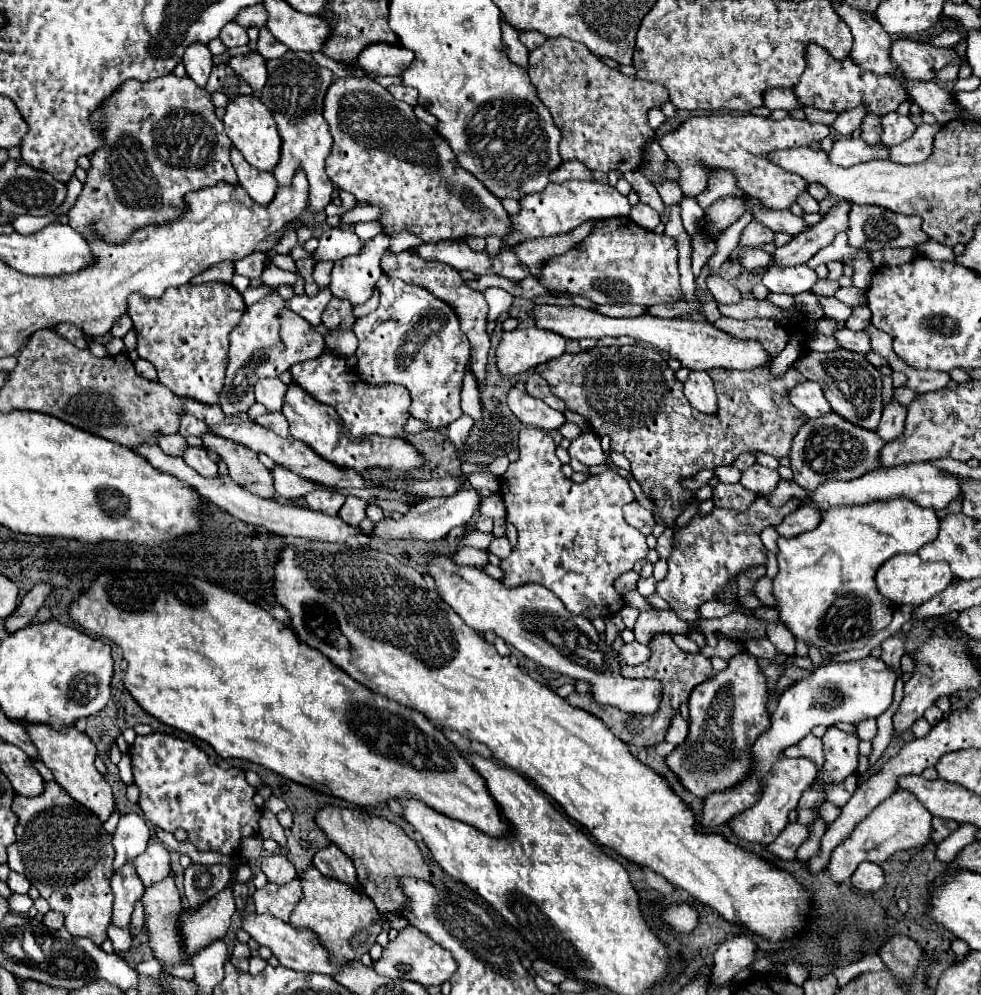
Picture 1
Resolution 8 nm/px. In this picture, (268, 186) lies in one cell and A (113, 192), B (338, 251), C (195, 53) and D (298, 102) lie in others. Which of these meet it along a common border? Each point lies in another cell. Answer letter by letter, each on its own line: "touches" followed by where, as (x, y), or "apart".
A: touches (232, 165)
B: apart
C: apart
D: touches (274, 178)

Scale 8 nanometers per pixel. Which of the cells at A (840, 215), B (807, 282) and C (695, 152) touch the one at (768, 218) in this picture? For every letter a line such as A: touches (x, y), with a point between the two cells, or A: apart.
A: touches (801, 232)
B: apart
C: touches (773, 208)

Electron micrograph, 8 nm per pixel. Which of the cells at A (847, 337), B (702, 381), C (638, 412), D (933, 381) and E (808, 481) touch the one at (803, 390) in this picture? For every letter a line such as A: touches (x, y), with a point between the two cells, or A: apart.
A: apart
B: apart
C: touches (792, 403)
D: apart
E: touches (820, 416)

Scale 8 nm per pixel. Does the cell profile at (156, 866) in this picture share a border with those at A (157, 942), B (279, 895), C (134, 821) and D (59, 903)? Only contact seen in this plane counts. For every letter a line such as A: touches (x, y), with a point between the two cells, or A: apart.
A: touches (159, 880)
B: apart
C: touches (141, 852)
D: apart

